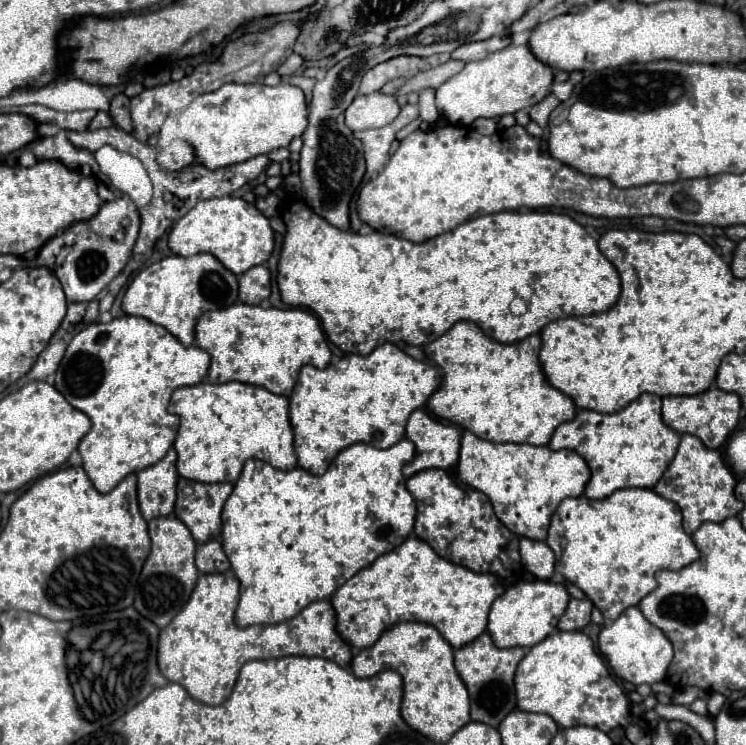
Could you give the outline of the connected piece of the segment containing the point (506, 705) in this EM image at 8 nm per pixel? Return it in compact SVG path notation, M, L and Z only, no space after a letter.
M484 631L480 637L476 637L472 643L460 647L454 653L454 665L464 681L468 693L470 693L470 717L472 721L480 721L492 727L498 727L498 723L516 707L514 697L514 671L520 659L524 657L522 647L512 649L498 649L494 647L490 635Z

